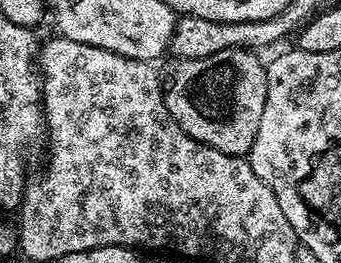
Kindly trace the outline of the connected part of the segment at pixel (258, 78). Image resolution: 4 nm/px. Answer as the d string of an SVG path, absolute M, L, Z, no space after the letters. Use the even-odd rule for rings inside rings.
M230 49L217 51L217 55L205 59L177 57L168 60L161 80L169 115L173 115L179 126L203 145L234 157L250 154L253 139L257 139L257 127L261 127L261 111L265 111L267 94L267 70L259 57L255 51ZM235 113L244 113L247 121L231 121Z

